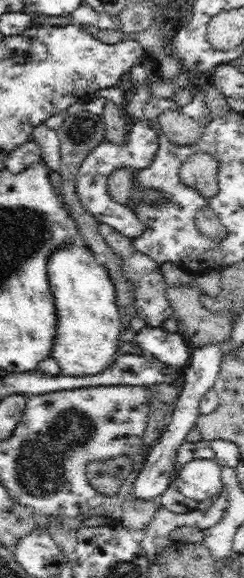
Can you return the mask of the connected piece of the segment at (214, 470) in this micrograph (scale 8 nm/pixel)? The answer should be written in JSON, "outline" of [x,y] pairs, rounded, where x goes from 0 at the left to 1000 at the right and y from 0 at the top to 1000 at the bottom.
{"outline":[[[799,794],[730,811],[730,849],[811,867],[914,855],[906,806],[865,794]]]}

